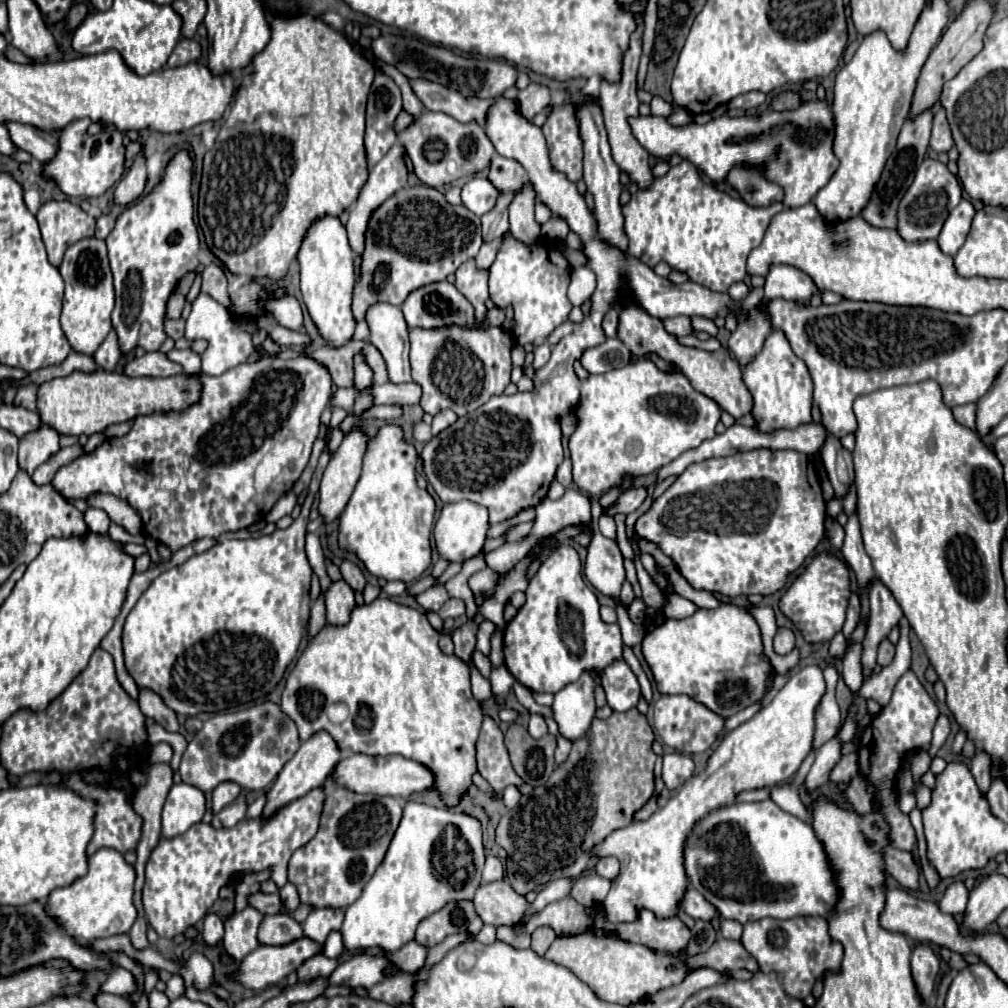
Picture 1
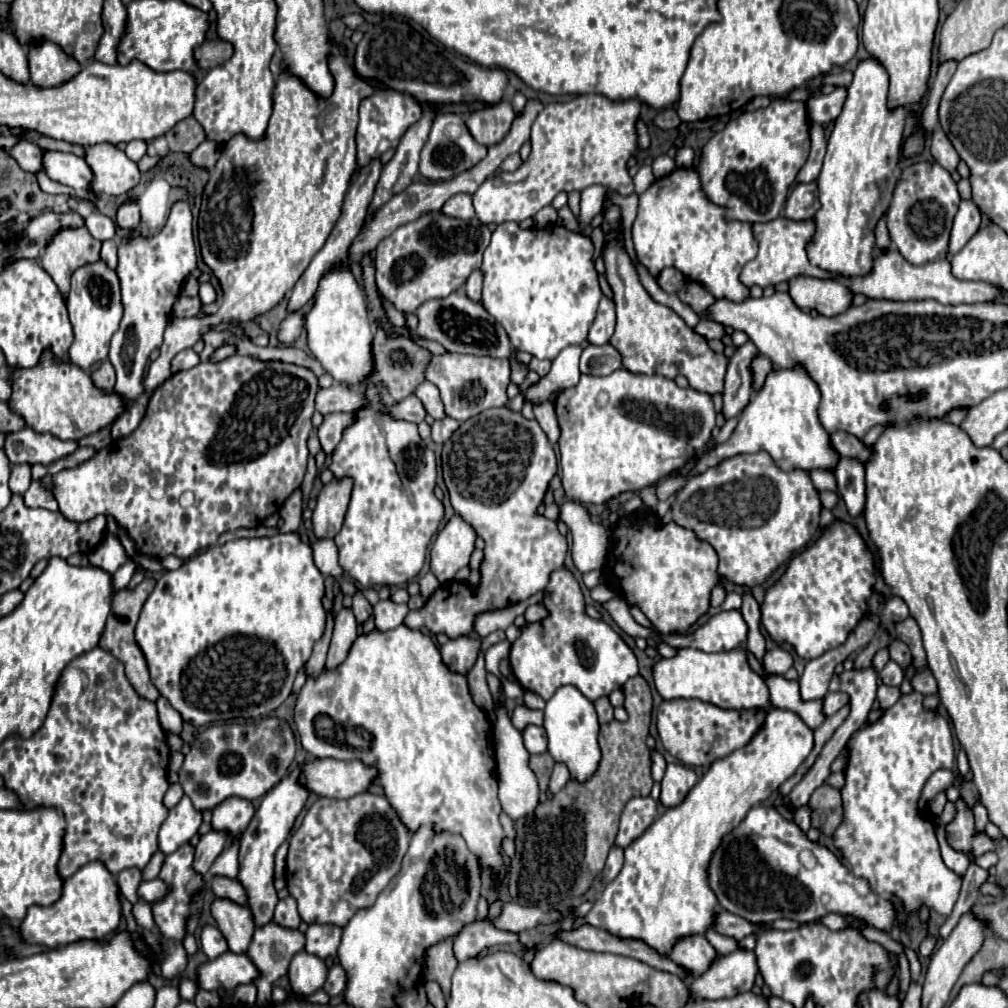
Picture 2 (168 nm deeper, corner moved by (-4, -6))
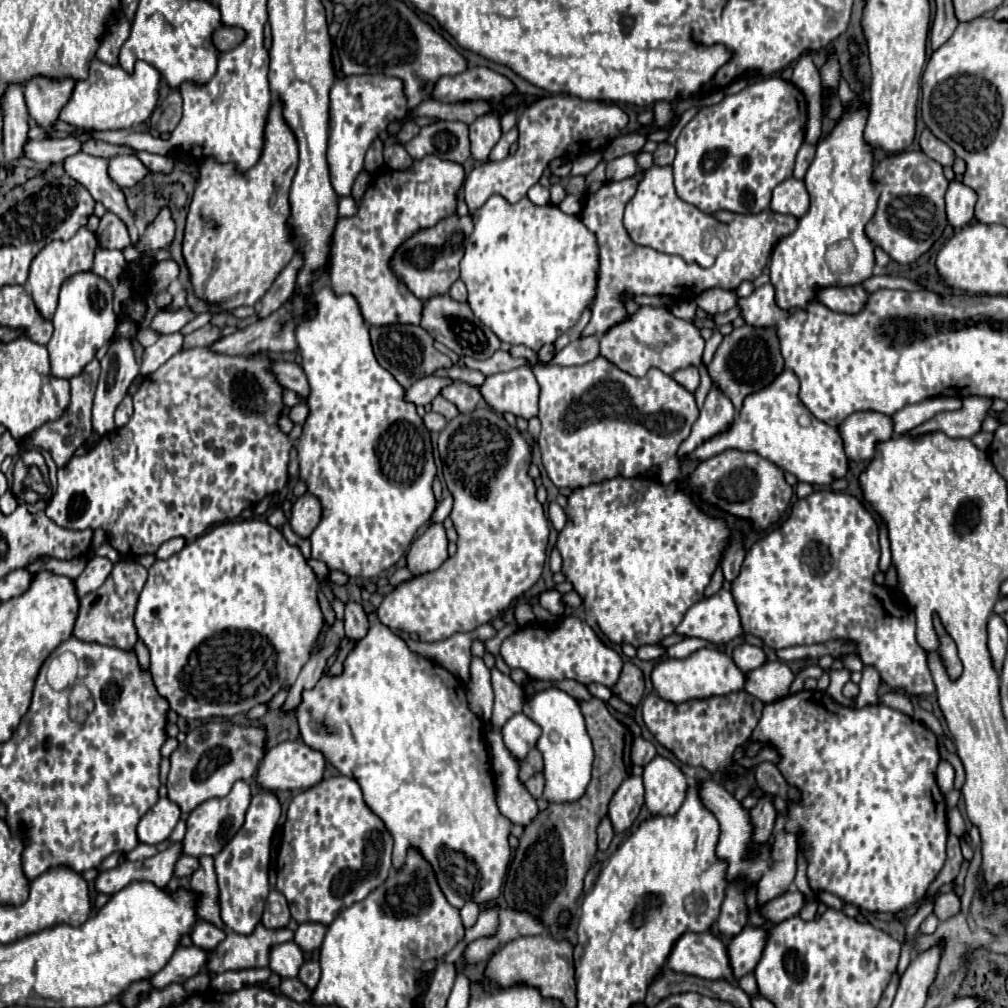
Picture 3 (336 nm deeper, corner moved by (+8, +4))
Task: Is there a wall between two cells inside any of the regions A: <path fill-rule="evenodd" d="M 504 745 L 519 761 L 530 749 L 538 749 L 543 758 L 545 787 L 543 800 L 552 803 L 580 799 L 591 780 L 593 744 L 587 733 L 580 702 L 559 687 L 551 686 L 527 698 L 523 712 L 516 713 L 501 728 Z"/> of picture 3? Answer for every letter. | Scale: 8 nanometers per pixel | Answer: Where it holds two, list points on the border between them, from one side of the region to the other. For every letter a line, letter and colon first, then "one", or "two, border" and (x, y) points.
A: two, border (522, 712), (541, 730), (534, 745), (535, 747)

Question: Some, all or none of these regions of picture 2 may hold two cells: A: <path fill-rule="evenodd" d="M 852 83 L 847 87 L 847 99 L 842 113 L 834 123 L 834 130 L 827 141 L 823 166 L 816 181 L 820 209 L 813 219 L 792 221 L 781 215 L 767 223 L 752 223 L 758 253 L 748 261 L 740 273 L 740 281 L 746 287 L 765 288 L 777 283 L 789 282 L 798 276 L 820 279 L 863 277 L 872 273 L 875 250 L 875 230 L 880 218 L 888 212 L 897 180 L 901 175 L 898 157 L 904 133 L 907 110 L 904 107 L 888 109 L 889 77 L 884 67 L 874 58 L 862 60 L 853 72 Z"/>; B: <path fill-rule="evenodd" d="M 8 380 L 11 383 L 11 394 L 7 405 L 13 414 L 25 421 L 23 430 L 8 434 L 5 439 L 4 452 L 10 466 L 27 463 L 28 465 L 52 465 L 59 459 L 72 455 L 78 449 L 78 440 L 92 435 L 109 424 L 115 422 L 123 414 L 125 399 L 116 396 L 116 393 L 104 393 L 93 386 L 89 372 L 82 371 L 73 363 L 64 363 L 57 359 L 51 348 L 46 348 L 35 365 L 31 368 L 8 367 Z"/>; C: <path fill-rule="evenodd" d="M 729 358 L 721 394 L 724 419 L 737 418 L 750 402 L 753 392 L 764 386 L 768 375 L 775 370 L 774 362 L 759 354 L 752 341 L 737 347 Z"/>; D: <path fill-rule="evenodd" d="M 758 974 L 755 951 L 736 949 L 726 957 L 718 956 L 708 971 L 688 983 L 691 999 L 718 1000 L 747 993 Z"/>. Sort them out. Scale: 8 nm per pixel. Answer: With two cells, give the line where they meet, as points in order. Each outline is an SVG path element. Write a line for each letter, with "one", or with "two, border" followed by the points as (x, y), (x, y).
A: two, border (813, 219), (815, 228), (804, 247), (807, 260), (811, 264), (837, 276)
B: two, border (25, 426), (27, 425), (37, 432), (54, 434), (62, 439), (77, 440)
C: two, border (758, 354), (749, 362), (751, 389), (753, 391)
D: one

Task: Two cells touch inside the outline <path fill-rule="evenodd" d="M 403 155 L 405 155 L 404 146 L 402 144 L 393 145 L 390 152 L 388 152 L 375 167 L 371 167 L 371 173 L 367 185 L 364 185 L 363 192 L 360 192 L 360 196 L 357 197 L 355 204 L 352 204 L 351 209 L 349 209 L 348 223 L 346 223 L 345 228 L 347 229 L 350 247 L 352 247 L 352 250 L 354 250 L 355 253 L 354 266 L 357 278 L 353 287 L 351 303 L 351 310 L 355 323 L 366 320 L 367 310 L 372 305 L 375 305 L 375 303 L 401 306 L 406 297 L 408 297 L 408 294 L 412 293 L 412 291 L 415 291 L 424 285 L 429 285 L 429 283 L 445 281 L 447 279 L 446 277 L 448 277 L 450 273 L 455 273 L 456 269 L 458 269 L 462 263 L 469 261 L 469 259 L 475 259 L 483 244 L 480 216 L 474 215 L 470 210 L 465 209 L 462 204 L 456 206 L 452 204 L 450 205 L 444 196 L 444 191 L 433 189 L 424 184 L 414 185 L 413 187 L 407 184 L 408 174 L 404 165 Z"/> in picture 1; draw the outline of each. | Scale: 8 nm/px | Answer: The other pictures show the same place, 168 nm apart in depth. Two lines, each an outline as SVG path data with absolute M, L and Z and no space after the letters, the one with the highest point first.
M402 144L393 145L390 152L375 167L371 167L367 185L364 185L363 192L360 192L355 204L352 204L351 209L349 209L348 223L346 223L345 228L347 229L350 247L355 253L354 266L356 271L359 270L361 265L361 250L364 250L365 245L364 232L371 213L377 209L377 206L382 205L388 197L391 197L393 193L407 185L408 174L404 165L403 155L405 155L404 146Z
M407 184L405 187L400 188L393 193L391 197L388 197L382 205L377 206L377 209L373 210L367 223L367 227L364 232L365 245L364 250L361 250L361 265L359 270L356 271L357 278L352 292L351 310L354 316L355 323L366 320L367 310L375 303L385 303L389 305L401 306L404 303L408 294L412 293L416 289L429 283L438 281L445 281L450 273L455 273L456 269L469 259L475 259L480 247L483 244L483 237L481 234L481 218L479 215L474 215L470 210L465 209L464 205L450 205L444 196L444 191L439 189L433 189L428 185L419 184L411 187Z

